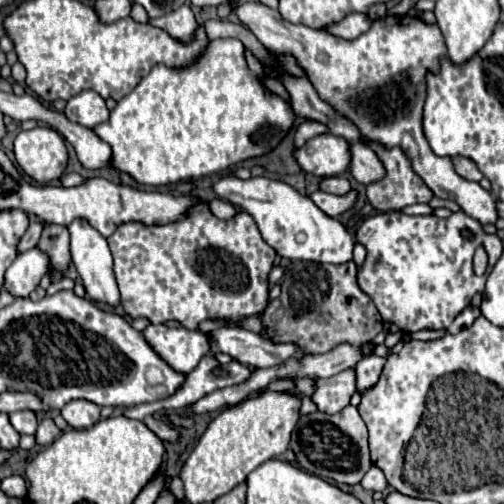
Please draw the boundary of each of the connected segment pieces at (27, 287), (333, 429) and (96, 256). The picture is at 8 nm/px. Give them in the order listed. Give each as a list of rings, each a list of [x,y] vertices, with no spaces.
[[[32,248],[12,262],[12,266],[6,270],[6,284],[4,288],[14,294],[26,298],[42,280],[44,274],[50,272],[50,258],[46,252]]]
[[[346,406],[338,414],[314,412],[300,416],[298,426],[294,428],[290,450],[296,454],[302,470],[320,476],[322,480],[334,480],[338,484],[360,484],[364,474],[370,470],[370,448],[368,448],[368,428],[354,406]]]
[[[76,218],[70,226],[70,252],[72,252],[72,262],[84,282],[86,294],[88,298],[92,298],[94,302],[106,302],[110,306],[118,306],[120,304],[120,294],[118,294],[118,284],[114,280],[114,272],[112,272],[112,254],[106,238],[102,234],[98,234],[98,230],[94,230],[84,218]]]

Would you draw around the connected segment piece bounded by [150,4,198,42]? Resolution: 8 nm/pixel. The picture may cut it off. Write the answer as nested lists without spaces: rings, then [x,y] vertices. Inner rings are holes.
[[[180,6],[178,10],[170,12],[170,14],[164,14],[162,18],[152,18],[150,20],[152,26],[158,26],[162,30],[166,30],[170,36],[182,40],[182,42],[188,42],[194,34],[194,30],[198,28],[198,22],[190,10],[190,6]]]

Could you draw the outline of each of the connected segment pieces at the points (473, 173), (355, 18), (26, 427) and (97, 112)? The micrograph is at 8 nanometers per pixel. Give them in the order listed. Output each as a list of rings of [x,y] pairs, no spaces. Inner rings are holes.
[[[454,156],[452,158],[452,164],[454,164],[454,170],[466,178],[466,180],[472,180],[472,182],[480,182],[482,180],[482,174],[480,170],[476,168],[476,164],[470,160],[470,158],[462,158],[462,156]]]
[[[348,14],[344,20],[328,24],[324,30],[338,38],[352,40],[352,38],[358,38],[362,32],[366,32],[370,28],[370,24],[372,24],[372,20],[366,14]]]
[[[22,410],[22,412],[14,412],[10,414],[10,424],[16,428],[16,432],[20,434],[34,434],[36,426],[38,426],[38,418],[34,412],[30,410]]]
[[[82,90],[80,94],[72,96],[64,108],[68,120],[78,122],[86,128],[94,128],[108,120],[108,108],[102,96],[94,90]]]

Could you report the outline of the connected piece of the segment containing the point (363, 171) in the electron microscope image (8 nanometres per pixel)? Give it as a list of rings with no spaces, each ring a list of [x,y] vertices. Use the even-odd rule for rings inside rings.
[[[354,142],[350,144],[350,174],[362,184],[370,184],[384,176],[384,166],[368,146]]]

